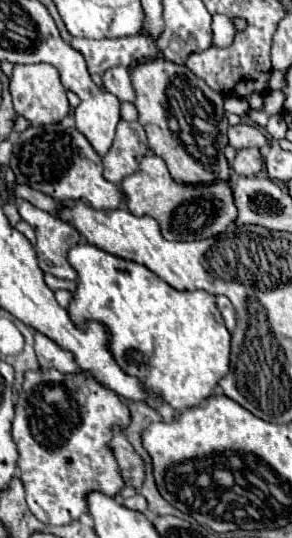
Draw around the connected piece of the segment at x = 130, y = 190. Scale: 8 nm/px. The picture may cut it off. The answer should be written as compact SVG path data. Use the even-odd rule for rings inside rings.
M144 156L140 168L124 178L122 192L126 194L128 210L136 216L152 216L168 240L202 240L216 236L238 216L232 196L232 178L212 184L178 184L172 180L160 156ZM210 190L216 190L216 196L210 196Z

